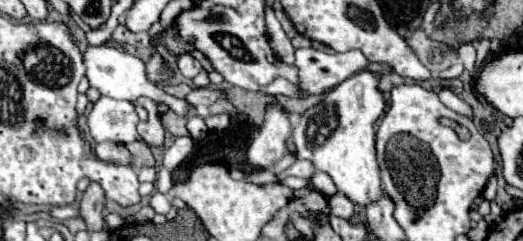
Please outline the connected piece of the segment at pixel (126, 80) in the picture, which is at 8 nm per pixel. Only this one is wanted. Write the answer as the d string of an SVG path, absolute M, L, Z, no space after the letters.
M107 44L87 46L83 58L85 58L85 66L87 66L89 84L95 86L105 96L111 96L117 100L137 100L139 96L147 96L157 104L167 104L167 108L171 108L177 116L185 116L191 108L191 104L185 98L175 98L175 96L163 92L157 84L151 84L145 76L145 64L137 56L131 56L125 50L119 50L115 46L107 46Z

